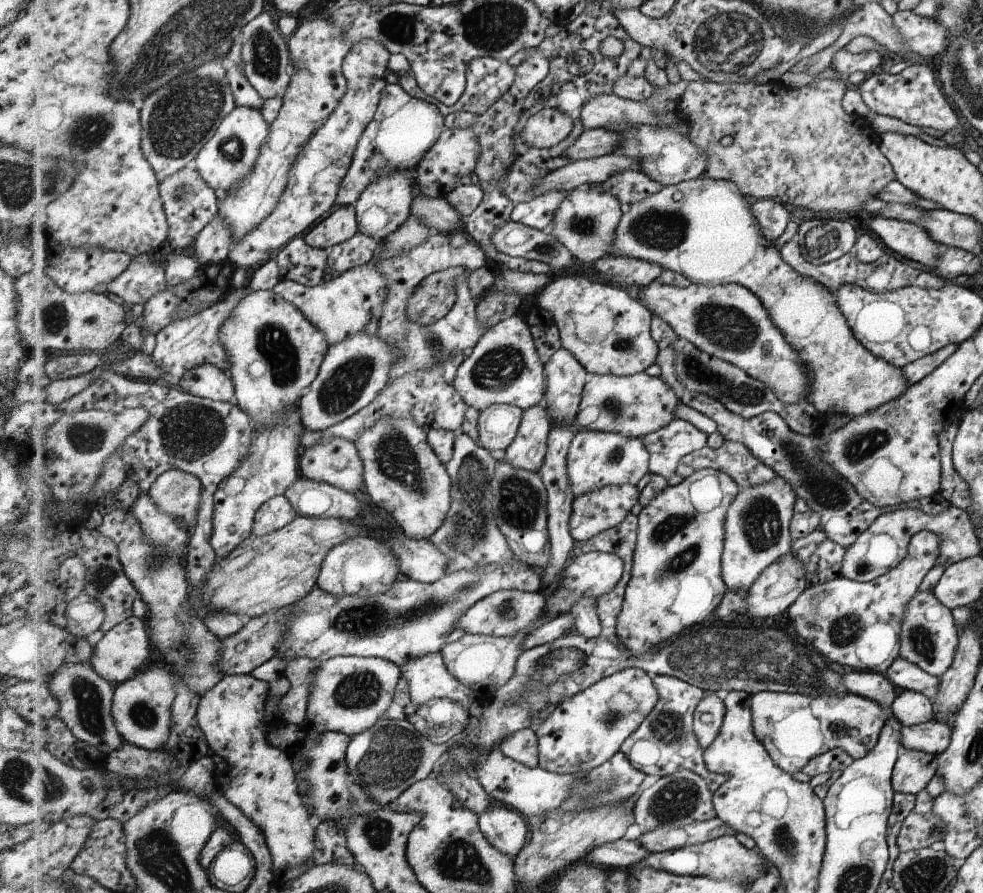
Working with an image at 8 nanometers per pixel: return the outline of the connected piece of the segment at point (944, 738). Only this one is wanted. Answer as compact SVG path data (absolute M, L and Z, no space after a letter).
M933 721L901 727L901 748L919 750L919 752L936 756L949 746L952 732L953 729L947 724Z

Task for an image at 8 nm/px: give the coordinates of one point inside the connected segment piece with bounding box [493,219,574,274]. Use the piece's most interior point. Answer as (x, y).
(515, 239)

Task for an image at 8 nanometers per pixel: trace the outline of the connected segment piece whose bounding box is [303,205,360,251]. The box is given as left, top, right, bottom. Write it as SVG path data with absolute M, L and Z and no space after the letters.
M349 205L340 206L303 237L309 246L330 251L334 246L353 238L359 231L356 205Z

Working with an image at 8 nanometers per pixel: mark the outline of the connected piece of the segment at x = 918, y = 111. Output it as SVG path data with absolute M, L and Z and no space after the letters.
M911 63L894 75L878 70L854 88L861 94L871 112L896 118L918 128L933 128L939 132L951 132L957 128L957 116L941 93L937 73L928 65Z

